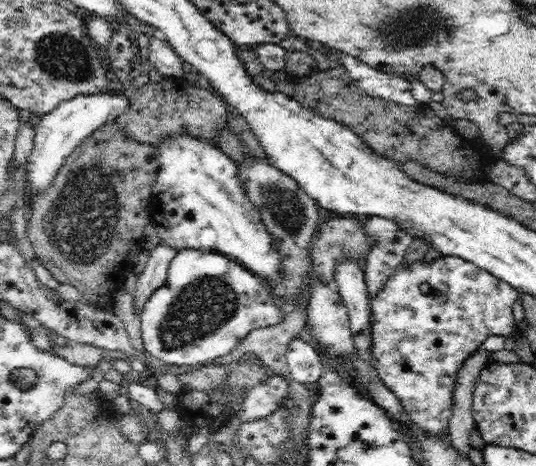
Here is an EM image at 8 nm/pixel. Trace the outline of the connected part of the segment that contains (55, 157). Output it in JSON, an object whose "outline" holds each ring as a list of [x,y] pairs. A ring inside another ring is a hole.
{"outline":[[[121,92],[103,94],[77,95],[70,100],[60,102],[52,112],[40,116],[35,128],[32,152],[28,155],[27,182],[31,186],[31,194],[38,194],[50,187],[58,170],[66,162],[66,158],[74,152],[76,146],[86,140],[95,130],[110,123],[126,112],[130,101]]]}

